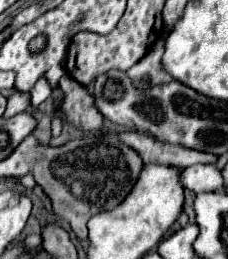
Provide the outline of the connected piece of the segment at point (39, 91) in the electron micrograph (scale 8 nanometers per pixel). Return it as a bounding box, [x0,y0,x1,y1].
[30,75,52,107]

